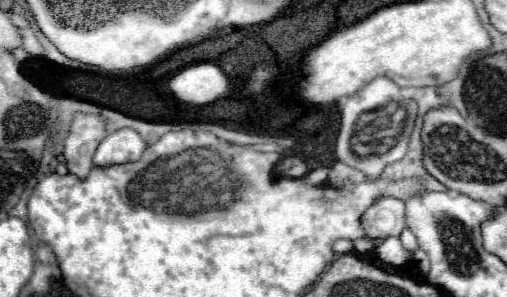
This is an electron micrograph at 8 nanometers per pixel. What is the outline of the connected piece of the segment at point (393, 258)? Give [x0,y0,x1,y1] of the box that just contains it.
[376,239,412,267]

